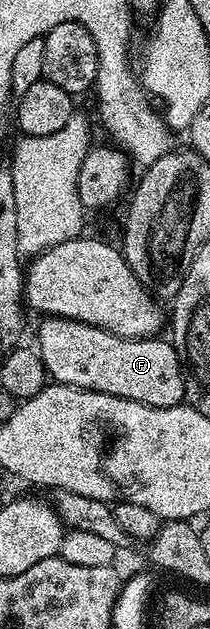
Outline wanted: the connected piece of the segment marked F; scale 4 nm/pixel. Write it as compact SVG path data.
M57 315L39 320L34 346L39 351L44 368L55 382L65 383L68 387L81 387L83 391L110 393L114 397L126 397L151 407L179 407L184 398L184 369L171 342L164 337L151 339L127 339L118 337L101 327L86 325L82 321L63 319Z

